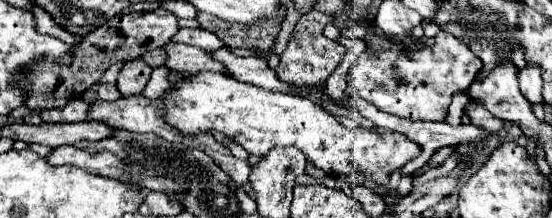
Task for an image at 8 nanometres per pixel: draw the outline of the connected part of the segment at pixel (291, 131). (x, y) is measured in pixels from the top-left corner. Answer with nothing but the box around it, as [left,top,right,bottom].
[160,71,420,185]

